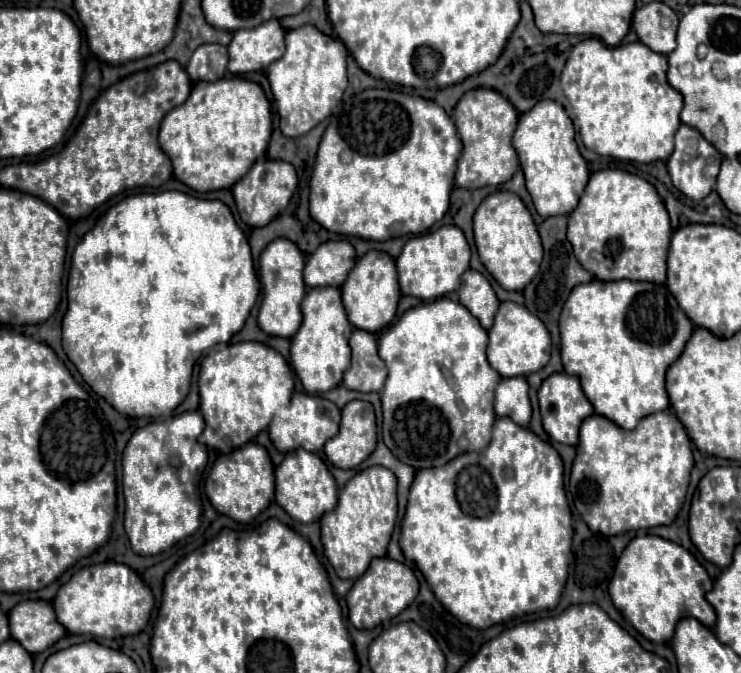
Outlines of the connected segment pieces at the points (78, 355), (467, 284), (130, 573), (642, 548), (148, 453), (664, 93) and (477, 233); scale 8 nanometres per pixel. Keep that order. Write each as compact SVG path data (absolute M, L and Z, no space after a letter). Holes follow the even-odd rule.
M178 190L130 196L103 214L96 226L74 248L70 276L68 276L68 310L62 320L62 330L64 330L62 346L64 346L66 356L72 360L72 364L82 374L84 382L96 394L100 394L114 410L118 410L120 414L126 414L130 418L164 418L164 416L170 416L174 412L174 408L178 408L182 404L182 400L188 396L194 364L200 358L200 354L206 350L206 348L198 348L198 346L202 346L204 342L216 344L216 342L222 342L224 338L228 340L238 330L242 330L242 326L258 298L258 292L260 292L260 282L254 274L248 240L246 240L244 232L238 228L230 208L224 202L194 198L194 196L178 192ZM202 330L206 330L206 338L198 338L202 334Z
M466 270L460 280L460 304L470 310L480 324L490 330L492 318L500 306L490 282L476 270Z
M104 562L78 570L68 584L64 584L52 602L58 622L70 634L90 634L96 638L118 638L138 634L150 618L154 596L142 578L128 566Z
M638 536L618 558L608 594L614 606L644 638L654 644L666 644L672 640L674 628L682 618L696 618L710 630L716 626L716 612L704 598L713 585L713 579L686 548L660 536Z
M184 412L166 422L136 430L126 444L122 460L126 498L124 528L136 554L160 554L198 530L200 500L196 494L196 478L204 472L208 462L206 446L198 444L202 430L204 418L200 418L200 412Z
M588 38L574 46L562 70L560 84L576 116L576 126L582 144L600 156L610 156L616 160L640 164L668 160L668 156L674 150L674 134L680 126L682 98L676 90L672 90L672 86L668 86L666 70L668 70L666 56L652 52L642 42L608 46L598 38Z
M494 192L474 214L474 242L482 264L504 290L522 292L540 270L542 244L532 214L514 192Z

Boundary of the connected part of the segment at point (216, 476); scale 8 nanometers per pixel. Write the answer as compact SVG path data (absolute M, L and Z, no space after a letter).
M250 442L232 454L218 456L206 478L206 494L220 514L226 514L240 524L250 524L272 502L272 474L274 466L268 452L260 444Z

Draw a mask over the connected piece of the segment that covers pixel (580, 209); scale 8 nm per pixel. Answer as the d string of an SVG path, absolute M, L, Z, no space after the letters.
M622 170L592 174L580 204L568 216L568 240L576 250L576 258L598 280L626 278L664 284L670 238L670 218L654 186Z

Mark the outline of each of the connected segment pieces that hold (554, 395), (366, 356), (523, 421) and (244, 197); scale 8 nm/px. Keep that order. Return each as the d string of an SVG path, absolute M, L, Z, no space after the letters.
M552 374L548 376L540 390L538 390L538 400L540 400L540 414L542 414L542 424L548 436L556 442L576 446L578 444L578 428L584 418L594 414L592 404L588 398L584 398L584 392L580 390L580 380L570 374Z
M354 330L350 338L352 364L344 372L342 386L356 392L380 392L386 382L386 366L376 354L376 338L366 330Z
M524 376L500 380L500 384L496 388L494 410L496 410L496 416L506 416L522 428L526 428L530 424L532 406L530 406L530 398L528 398L528 382Z
M258 160L232 188L242 222L252 228L262 228L270 224L288 206L296 186L298 186L298 176L292 164L282 160Z

